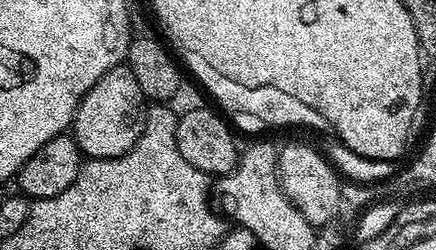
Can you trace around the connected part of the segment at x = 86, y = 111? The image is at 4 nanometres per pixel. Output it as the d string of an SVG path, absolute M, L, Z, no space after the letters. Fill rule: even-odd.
M126 66L111 68L101 80L94 82L91 90L80 100L76 115L72 117L70 132L85 157L94 160L114 158L126 154L132 149L134 142L138 142L144 129L145 115L146 97L138 86L138 78L134 78L134 74Z

